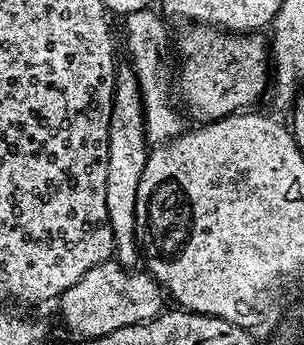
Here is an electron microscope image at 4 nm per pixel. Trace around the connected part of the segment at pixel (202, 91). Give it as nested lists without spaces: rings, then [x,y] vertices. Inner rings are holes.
[[[185,25],[174,50],[180,57],[178,98],[196,120],[215,120],[247,111],[270,86],[270,46],[260,32],[233,32],[215,26]]]

